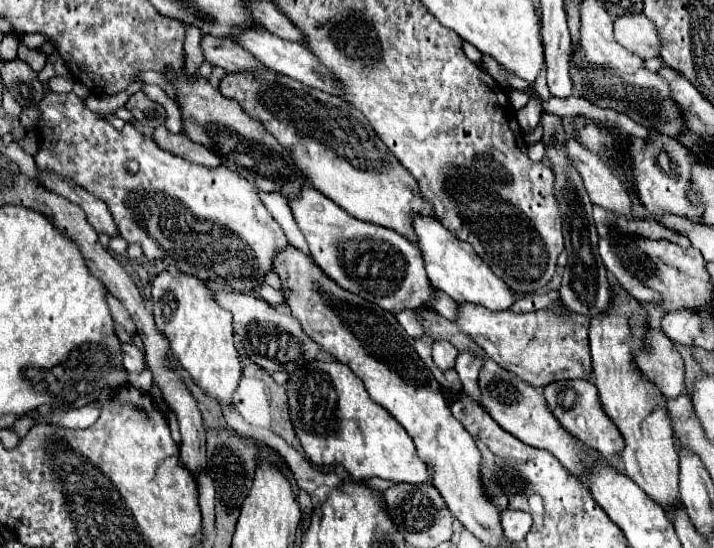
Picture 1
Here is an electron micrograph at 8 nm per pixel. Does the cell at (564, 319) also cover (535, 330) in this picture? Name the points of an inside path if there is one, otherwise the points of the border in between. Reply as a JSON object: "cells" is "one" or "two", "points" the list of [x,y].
{"cells":"one","points":[[550,323]]}

